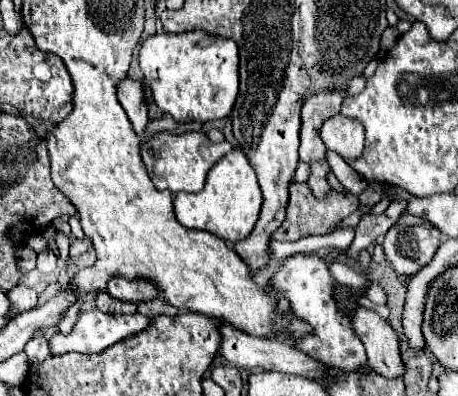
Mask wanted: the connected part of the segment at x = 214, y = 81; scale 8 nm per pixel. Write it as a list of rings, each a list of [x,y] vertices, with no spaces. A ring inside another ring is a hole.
[[[186,31],[182,35],[156,33],[148,37],[140,47],[140,69],[144,73],[146,85],[154,93],[156,105],[180,123],[206,123],[214,119],[224,119],[234,107],[238,95],[238,45],[232,39],[210,35],[206,31]]]

